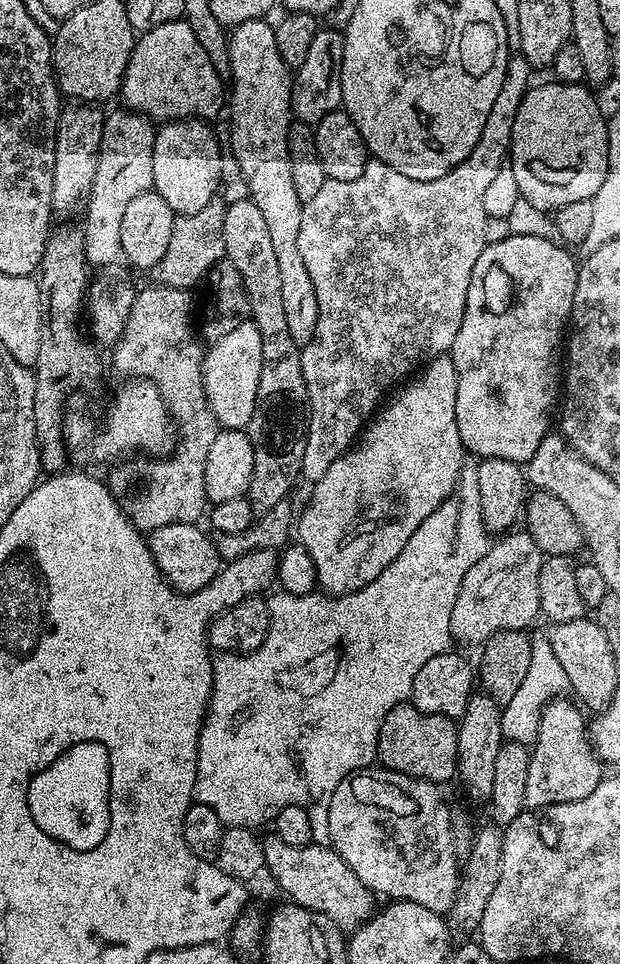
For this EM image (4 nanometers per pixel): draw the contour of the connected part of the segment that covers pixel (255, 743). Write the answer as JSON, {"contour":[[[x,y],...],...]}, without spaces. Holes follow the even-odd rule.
{"contour":[[[468,486],[464,496],[458,497],[457,500],[454,499],[444,500],[440,507],[432,513],[432,516],[426,518],[426,522],[422,522],[422,526],[418,526],[418,530],[414,530],[414,534],[410,538],[410,542],[406,542],[402,554],[398,554],[398,558],[394,558],[394,562],[390,562],[390,566],[386,566],[386,570],[382,570],[382,574],[378,574],[378,578],[374,578],[374,582],[370,582],[362,590],[351,592],[345,596],[338,596],[335,599],[325,599],[325,604],[319,600],[316,594],[295,596],[283,590],[277,591],[277,596],[269,595],[267,597],[268,633],[262,642],[262,646],[258,646],[258,650],[253,652],[220,654],[213,659],[212,696],[208,700],[206,719],[200,725],[198,762],[196,763],[196,790],[194,793],[195,803],[210,806],[210,810],[214,810],[214,814],[218,814],[218,818],[229,828],[251,829],[255,829],[256,824],[262,823],[267,816],[269,819],[282,806],[297,804],[306,810],[306,814],[310,814],[310,830],[312,831],[313,841],[323,845],[329,843],[330,818],[328,817],[328,807],[338,782],[342,782],[342,778],[346,778],[352,772],[359,772],[360,769],[369,767],[376,760],[378,734],[385,714],[394,705],[407,701],[411,697],[414,674],[418,674],[418,670],[422,670],[422,666],[426,666],[426,662],[430,662],[430,658],[451,649],[454,642],[452,634],[454,598],[458,598],[460,583],[464,575],[470,570],[470,566],[474,566],[474,562],[478,562],[478,558],[482,558],[488,553],[490,536],[487,531],[460,532],[460,523],[463,522],[464,515],[471,508],[473,511],[477,507],[475,487]],[[439,536],[441,560],[428,560],[428,547]]]}

